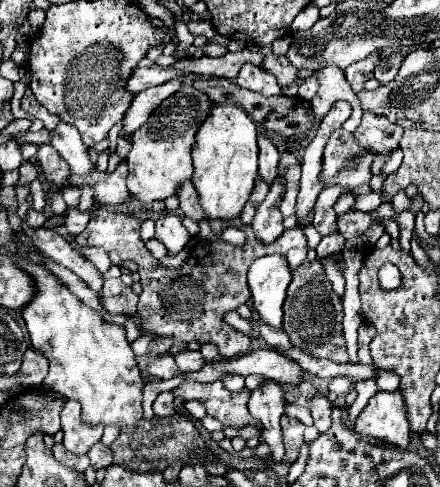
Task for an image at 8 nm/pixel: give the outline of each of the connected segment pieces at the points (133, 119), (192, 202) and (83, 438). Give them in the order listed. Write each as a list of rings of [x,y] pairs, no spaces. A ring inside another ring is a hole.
[[[171,80],[171,82],[165,82],[161,86],[155,86],[155,88],[149,88],[145,92],[139,92],[135,98],[133,98],[133,104],[129,106],[129,112],[125,112],[123,116],[123,128],[121,128],[121,136],[127,140],[135,134],[137,128],[141,128],[141,124],[147,122],[147,118],[151,116],[151,112],[165,100],[169,98],[171,94],[175,94],[179,90],[183,80]]]
[[[185,180],[185,184],[181,184],[181,188],[177,188],[177,198],[179,198],[179,210],[185,216],[189,216],[193,220],[205,218],[205,212],[201,210],[201,206],[197,202],[197,192],[189,180]]]
[[[67,400],[61,410],[61,430],[63,430],[63,446],[75,454],[87,454],[93,444],[101,440],[103,426],[87,426],[79,418],[81,404]]]

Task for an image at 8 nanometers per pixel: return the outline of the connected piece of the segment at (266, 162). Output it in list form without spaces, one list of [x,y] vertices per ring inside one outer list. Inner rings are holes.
[[[259,134],[257,142],[259,142],[259,178],[271,184],[277,176],[277,164],[279,164],[281,152],[265,134]]]

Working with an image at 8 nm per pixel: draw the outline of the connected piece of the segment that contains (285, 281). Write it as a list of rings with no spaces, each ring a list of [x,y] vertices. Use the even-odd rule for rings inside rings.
[[[283,256],[257,258],[249,268],[249,288],[259,322],[279,330],[283,322],[283,302],[291,284],[291,272]]]

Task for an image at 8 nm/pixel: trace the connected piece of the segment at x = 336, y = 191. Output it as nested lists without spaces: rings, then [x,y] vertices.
[[[369,184],[365,186],[359,186],[355,190],[341,190],[341,186],[331,186],[331,188],[325,188],[325,192],[321,192],[321,196],[317,198],[317,204],[313,208],[313,226],[317,228],[317,232],[321,236],[327,236],[334,232],[337,232],[337,217],[333,206],[337,202],[337,198],[343,194],[343,192],[351,192],[351,194],[369,194],[373,192]]]

